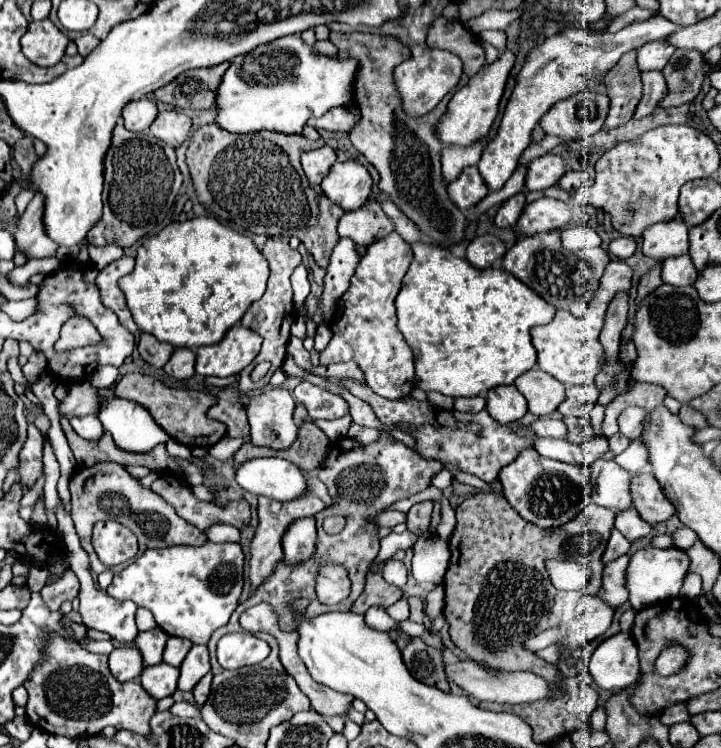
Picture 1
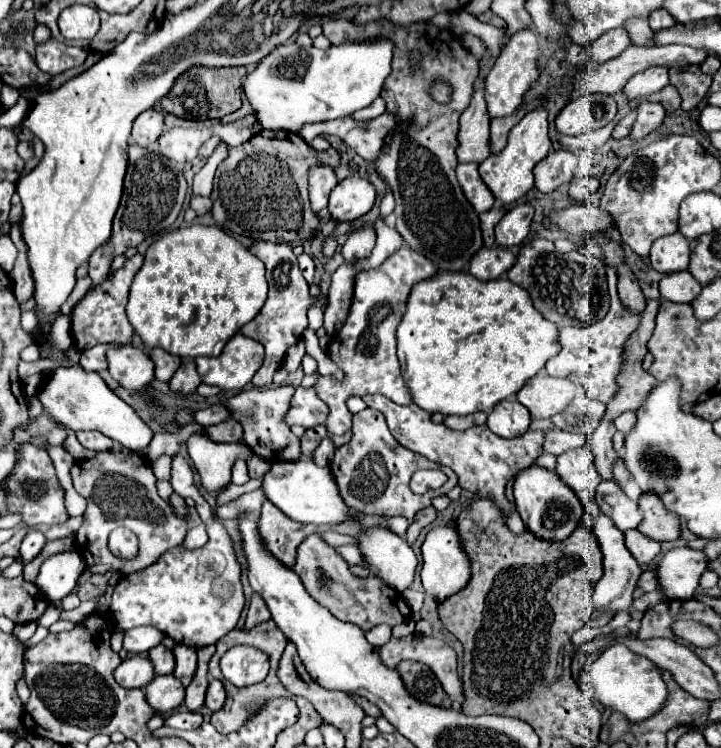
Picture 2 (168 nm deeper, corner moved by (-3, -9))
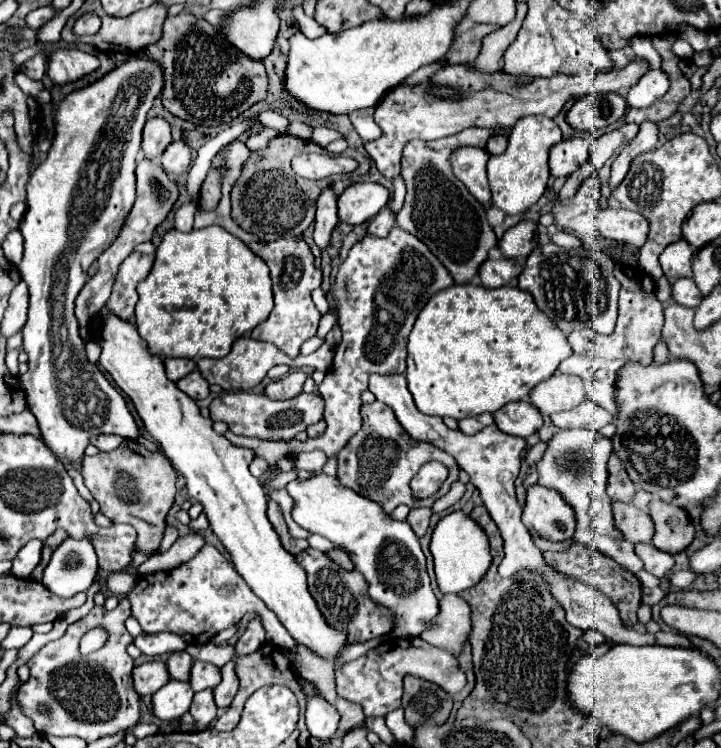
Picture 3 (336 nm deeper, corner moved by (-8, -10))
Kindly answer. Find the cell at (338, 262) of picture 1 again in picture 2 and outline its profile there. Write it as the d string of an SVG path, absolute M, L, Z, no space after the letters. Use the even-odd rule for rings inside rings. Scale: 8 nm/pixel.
M363 227L363 229L353 231L347 237L341 253L343 253L345 261L355 261L355 259L369 257L373 247L375 247L375 231L369 229L369 227Z

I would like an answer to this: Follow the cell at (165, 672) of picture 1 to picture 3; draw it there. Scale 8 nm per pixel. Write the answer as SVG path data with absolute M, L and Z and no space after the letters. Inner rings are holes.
M170 680L164 688L160 688L152 696L152 712L160 720L178 720L182 714L190 710L194 698L194 690L188 682L182 680Z

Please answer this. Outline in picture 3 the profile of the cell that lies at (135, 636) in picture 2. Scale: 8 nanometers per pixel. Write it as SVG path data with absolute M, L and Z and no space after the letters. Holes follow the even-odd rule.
M158 632L158 634L140 634L134 638L134 644L146 654L146 656L162 656L176 650L184 650L186 644L180 640L180 636L172 632Z

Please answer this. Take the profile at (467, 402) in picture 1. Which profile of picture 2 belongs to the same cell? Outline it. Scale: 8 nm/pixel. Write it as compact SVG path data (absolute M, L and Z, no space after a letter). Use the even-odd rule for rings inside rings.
M453 415L453 417L445 417L443 423L445 423L447 427L451 427L451 429L455 429L455 431L465 431L465 429L469 429L469 427L475 425L471 415L465 415L465 417L455 417L455 415Z

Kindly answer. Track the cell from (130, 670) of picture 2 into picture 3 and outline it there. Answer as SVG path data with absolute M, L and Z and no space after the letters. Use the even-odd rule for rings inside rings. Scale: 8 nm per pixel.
M150 660L132 670L132 680L134 680L134 690L140 696L148 696L154 694L158 688L162 688L170 680L170 674L162 660Z

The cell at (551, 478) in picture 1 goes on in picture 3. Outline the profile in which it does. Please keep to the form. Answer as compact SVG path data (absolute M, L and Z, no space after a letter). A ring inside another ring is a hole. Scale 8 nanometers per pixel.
M540 484L526 490L522 522L530 532L552 542L570 540L576 530L574 508L560 496L560 492Z

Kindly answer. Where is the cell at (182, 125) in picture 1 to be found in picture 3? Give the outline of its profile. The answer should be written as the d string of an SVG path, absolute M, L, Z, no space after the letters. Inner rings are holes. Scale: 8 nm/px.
M182 140L178 142L170 142L168 148L162 154L162 166L166 172L174 172L174 174L182 174L188 172L192 164L192 152L190 146Z

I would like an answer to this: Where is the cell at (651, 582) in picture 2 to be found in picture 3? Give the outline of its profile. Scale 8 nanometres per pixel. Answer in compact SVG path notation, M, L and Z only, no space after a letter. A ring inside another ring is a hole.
M682 570L682 572L674 572L674 574L668 578L668 582L670 582L672 588L684 590L684 588L688 588L688 586L692 584L694 578L696 578L696 574L692 574L690 570Z

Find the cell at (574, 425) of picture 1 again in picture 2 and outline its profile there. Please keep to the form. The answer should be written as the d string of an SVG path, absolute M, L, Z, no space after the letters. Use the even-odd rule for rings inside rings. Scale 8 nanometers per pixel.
M551 429L545 433L543 451L551 453L551 455L561 455L567 449L583 447L585 443L587 443L587 437L581 433L565 433L561 429Z

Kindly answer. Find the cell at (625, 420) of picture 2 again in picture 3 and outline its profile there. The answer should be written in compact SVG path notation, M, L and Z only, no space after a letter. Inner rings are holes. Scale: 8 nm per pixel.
M620 264L614 268L614 274L622 286L620 300L618 300L618 320L616 320L614 332L608 336L602 336L590 328L570 332L568 342L570 342L574 354L570 358L566 358L552 376L556 376L556 374L580 376L580 380L584 382L584 400L598 402L610 416L616 418L618 416L616 388L618 388L620 370L628 362L638 362L642 366L652 364L652 350L660 340L660 330L662 330L662 322L664 322L664 306L656 298L654 280L650 276L646 276L644 270L640 270L638 266ZM636 276L644 276L644 282Z

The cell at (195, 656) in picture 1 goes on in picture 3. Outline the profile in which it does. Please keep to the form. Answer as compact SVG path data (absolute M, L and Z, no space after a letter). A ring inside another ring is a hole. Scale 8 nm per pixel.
M208 688L208 690L202 690L194 696L194 702L192 702L192 708L190 708L190 714L194 716L194 722L200 724L198 730L204 730L208 728L208 724L216 718L216 704L214 704L214 692Z

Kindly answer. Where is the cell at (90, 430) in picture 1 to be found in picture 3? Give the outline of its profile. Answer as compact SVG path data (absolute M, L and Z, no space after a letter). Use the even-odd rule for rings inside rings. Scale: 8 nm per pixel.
M98 434L90 440L90 444L94 444L98 450L114 450L122 444L122 438L120 436L110 436L110 434Z

